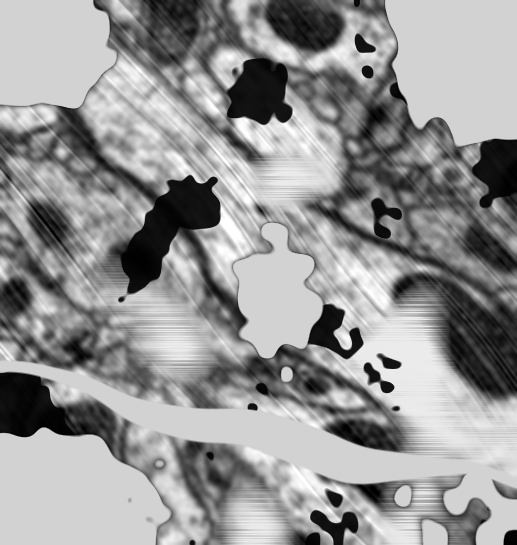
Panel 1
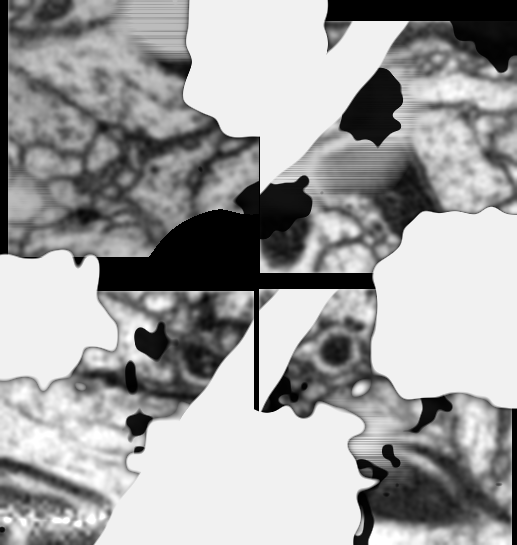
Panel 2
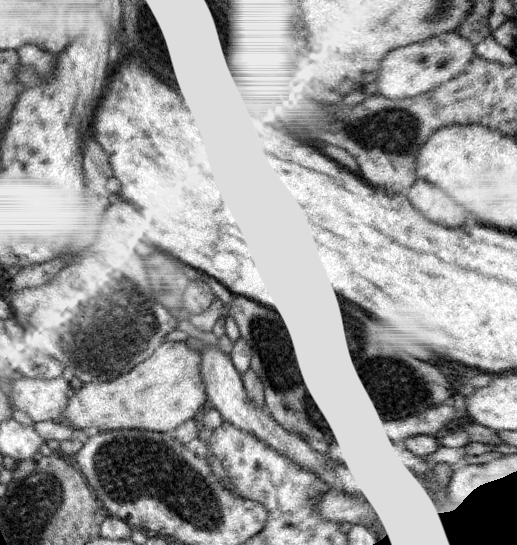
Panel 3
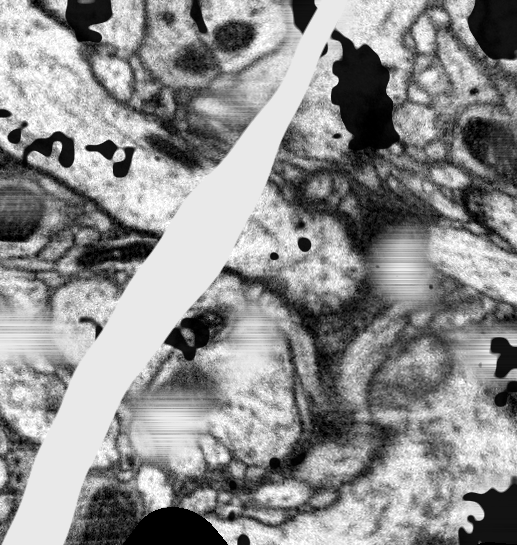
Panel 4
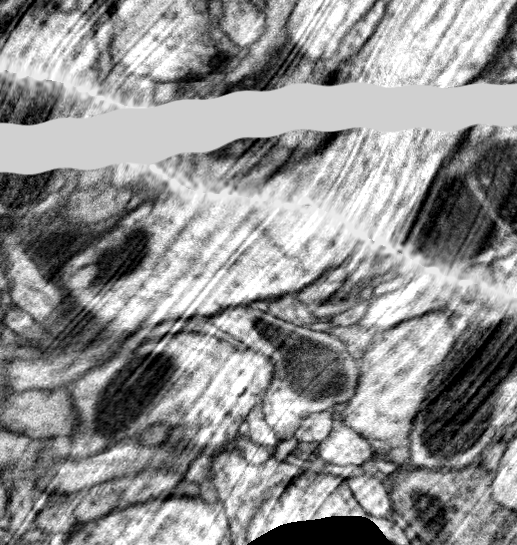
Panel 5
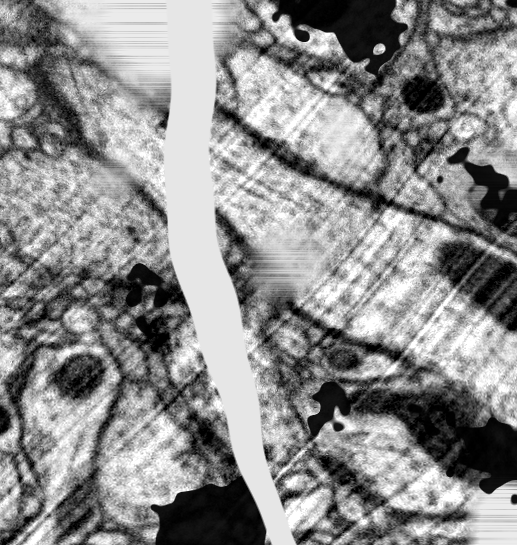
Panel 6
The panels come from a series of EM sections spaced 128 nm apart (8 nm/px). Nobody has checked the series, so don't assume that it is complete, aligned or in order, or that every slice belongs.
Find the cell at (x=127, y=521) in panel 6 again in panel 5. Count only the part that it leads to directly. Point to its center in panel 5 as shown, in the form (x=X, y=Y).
(x=406, y=352)

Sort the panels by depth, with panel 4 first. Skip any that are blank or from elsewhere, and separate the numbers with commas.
4, 3, 5, 2, 1, 6

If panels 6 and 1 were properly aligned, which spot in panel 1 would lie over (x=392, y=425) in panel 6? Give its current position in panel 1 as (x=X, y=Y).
(x=358, y=493)

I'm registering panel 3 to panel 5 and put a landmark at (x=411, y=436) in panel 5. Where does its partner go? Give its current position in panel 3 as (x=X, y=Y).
(x=87, y=442)

